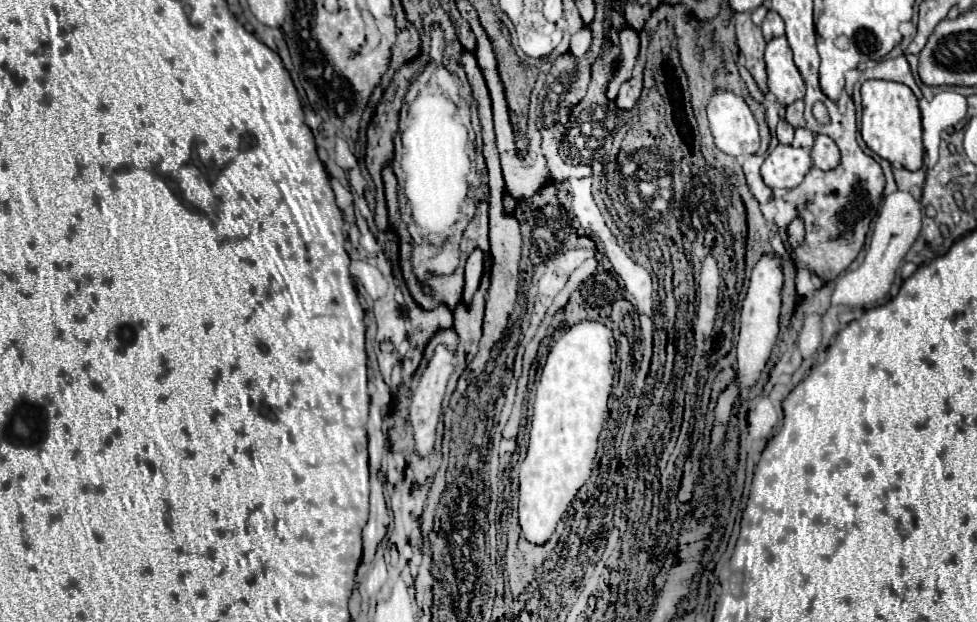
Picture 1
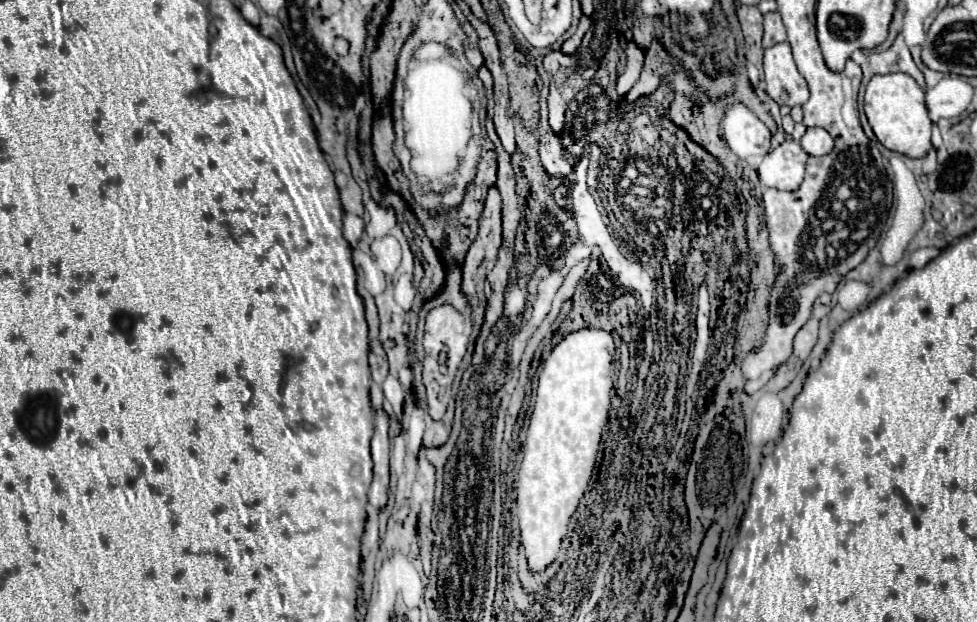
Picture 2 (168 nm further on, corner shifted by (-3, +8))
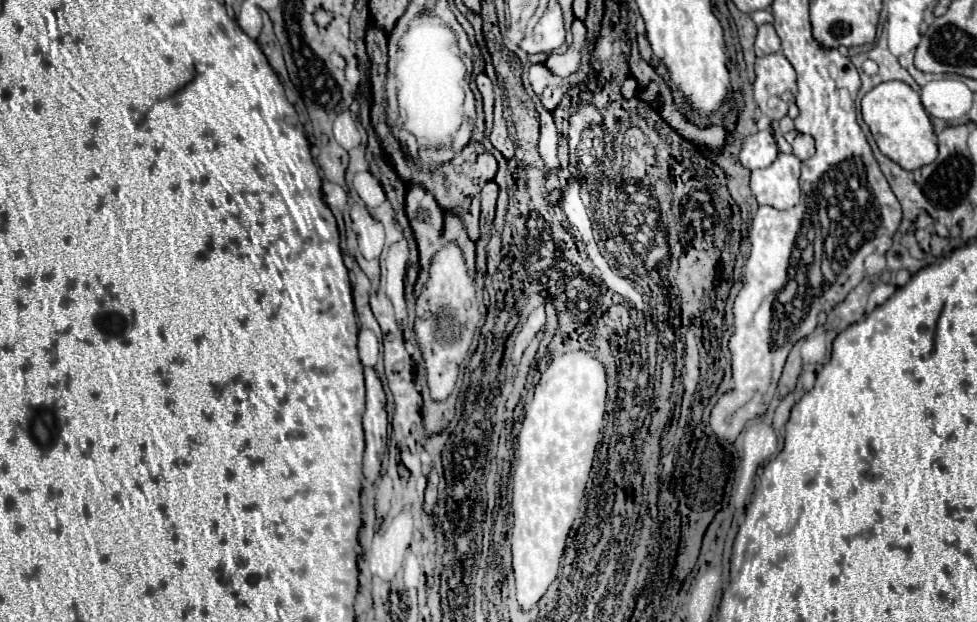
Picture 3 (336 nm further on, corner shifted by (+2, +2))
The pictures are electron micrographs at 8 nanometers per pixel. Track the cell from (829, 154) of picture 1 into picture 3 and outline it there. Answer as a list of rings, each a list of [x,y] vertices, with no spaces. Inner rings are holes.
[[[797,134],[795,142],[793,142],[793,154],[799,158],[799,160],[807,160],[815,154],[815,140],[807,134]]]

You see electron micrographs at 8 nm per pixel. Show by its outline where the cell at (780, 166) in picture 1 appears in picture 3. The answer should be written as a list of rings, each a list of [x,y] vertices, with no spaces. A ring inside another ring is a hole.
[[[779,154],[777,160],[763,170],[751,172],[751,190],[761,206],[771,206],[777,210],[789,210],[799,202],[799,166],[801,160],[793,154]]]

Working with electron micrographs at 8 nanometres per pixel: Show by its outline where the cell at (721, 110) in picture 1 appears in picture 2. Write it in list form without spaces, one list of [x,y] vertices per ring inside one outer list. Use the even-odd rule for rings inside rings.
[[[742,102],[732,104],[724,112],[720,126],[730,150],[738,158],[748,160],[752,156],[764,156],[770,150],[770,130]]]

